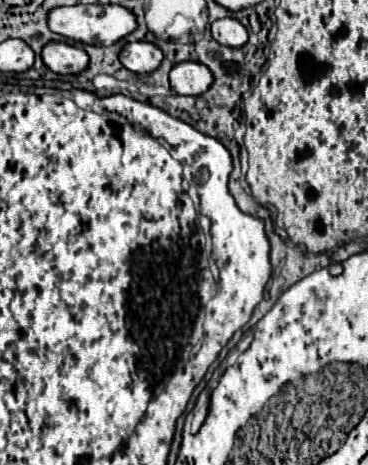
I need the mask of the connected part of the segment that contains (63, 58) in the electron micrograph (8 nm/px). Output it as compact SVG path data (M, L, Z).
M48 42L42 48L42 60L56 74L78 74L88 64L88 54L80 46L66 42Z

